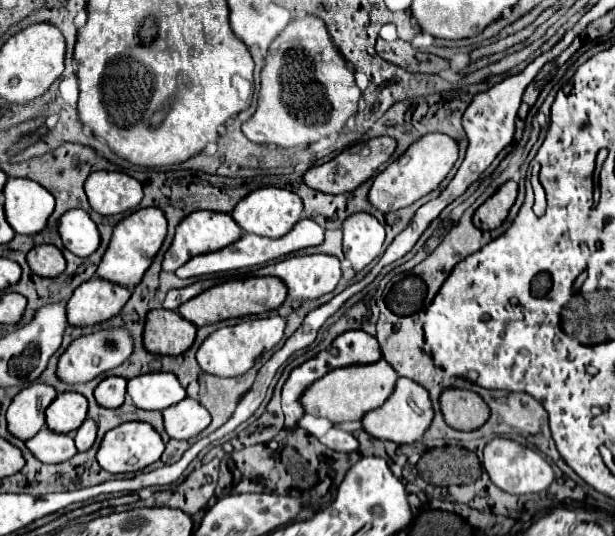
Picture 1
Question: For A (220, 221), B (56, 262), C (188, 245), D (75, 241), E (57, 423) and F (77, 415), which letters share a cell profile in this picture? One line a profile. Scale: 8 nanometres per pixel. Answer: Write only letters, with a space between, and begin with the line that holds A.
A C
B
D
E F

